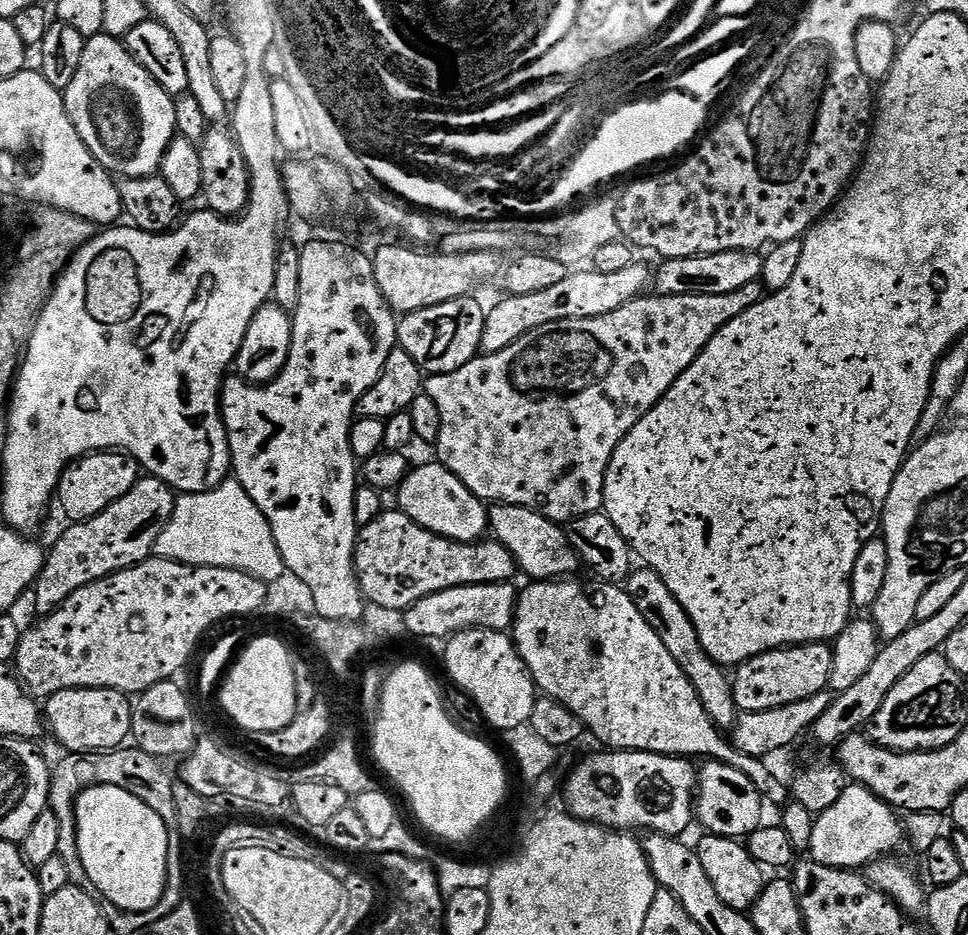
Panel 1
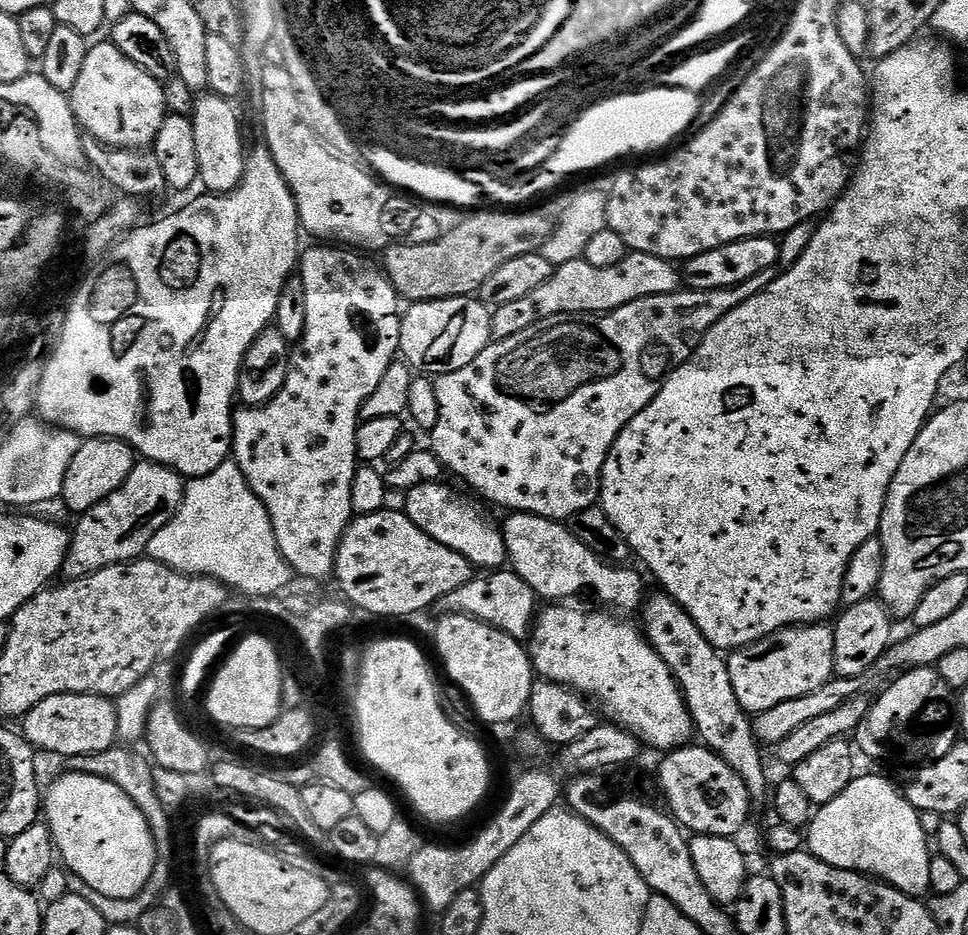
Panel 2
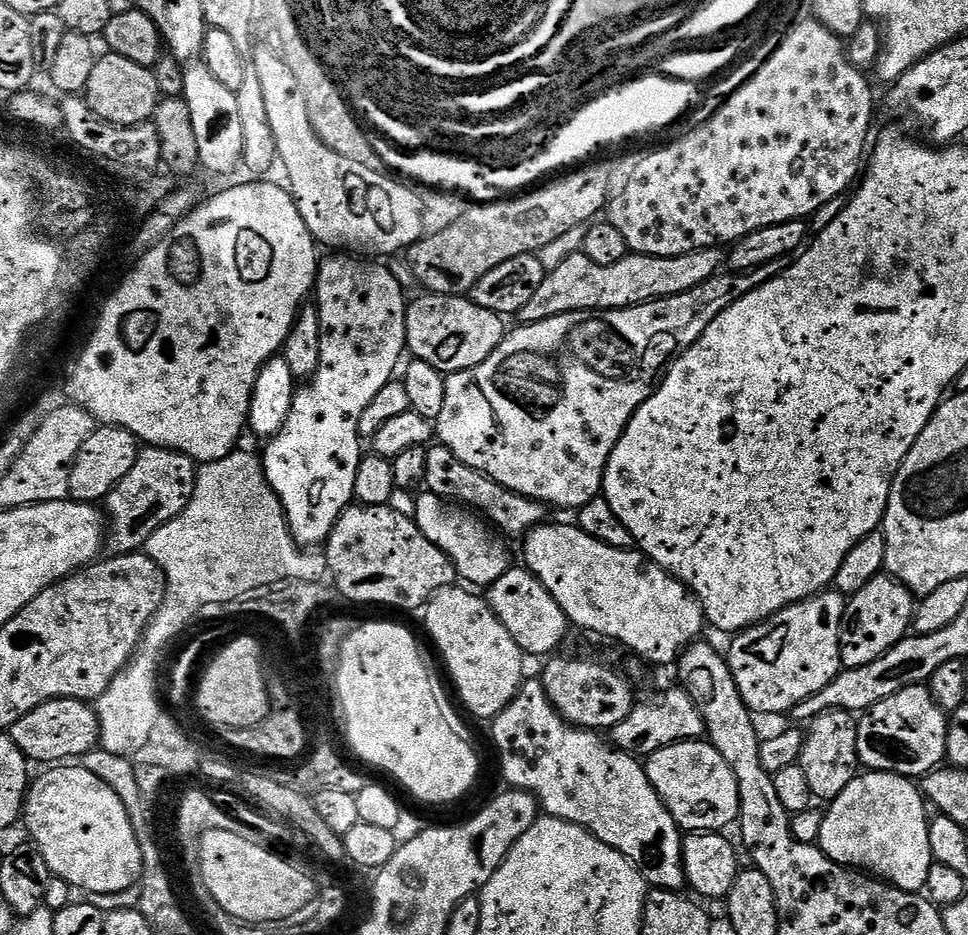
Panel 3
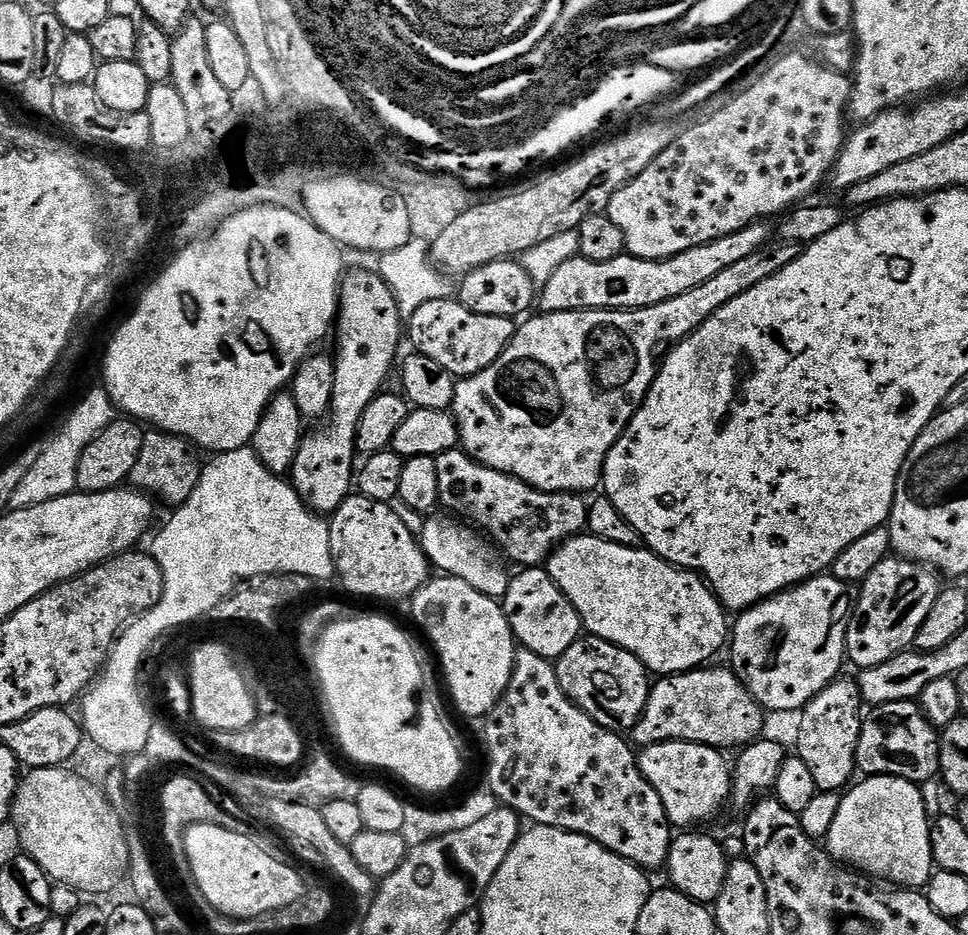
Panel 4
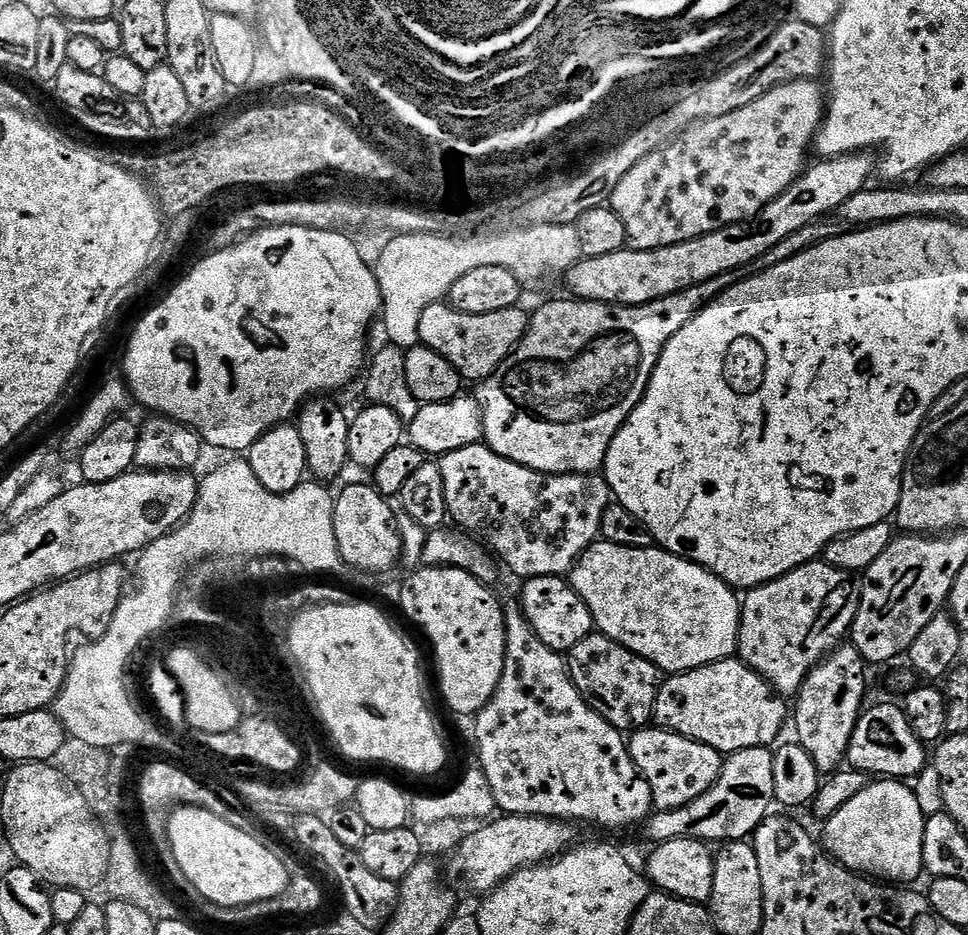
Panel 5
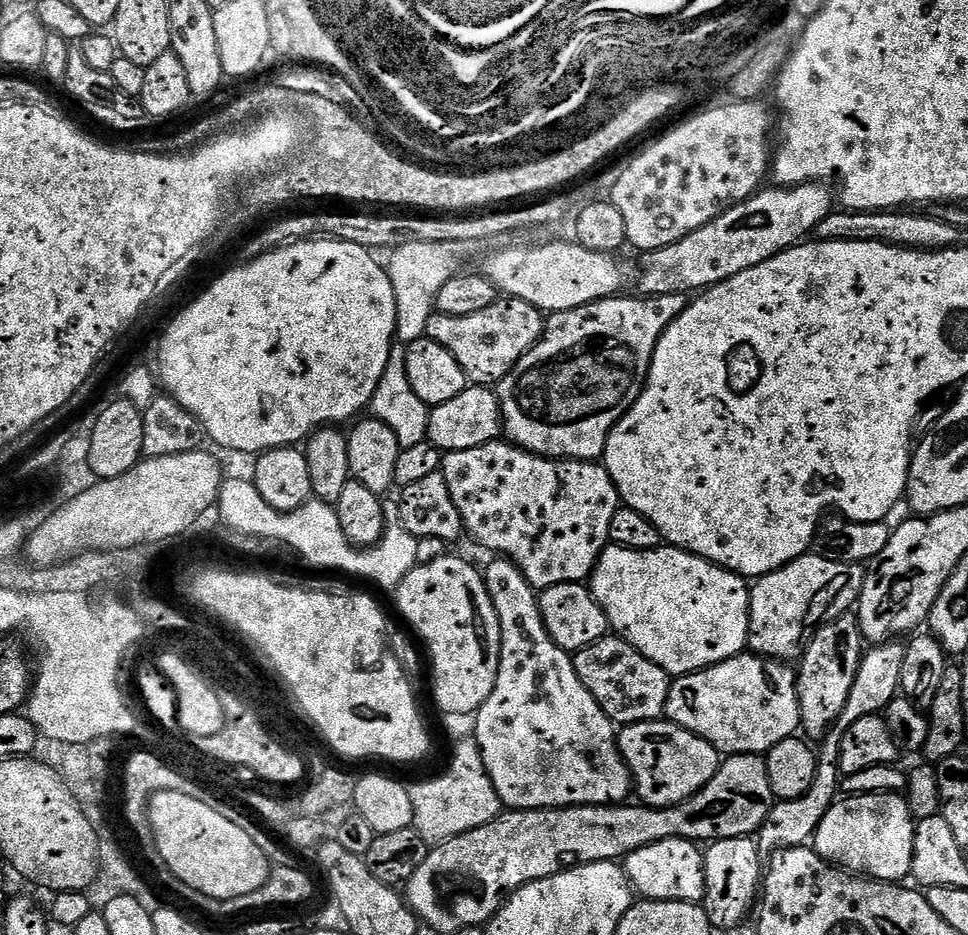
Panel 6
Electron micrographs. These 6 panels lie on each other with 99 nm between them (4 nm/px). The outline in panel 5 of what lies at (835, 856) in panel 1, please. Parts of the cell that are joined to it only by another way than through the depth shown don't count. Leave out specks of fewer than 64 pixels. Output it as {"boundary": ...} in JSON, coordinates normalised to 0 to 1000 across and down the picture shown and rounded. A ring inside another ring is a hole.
{"boundary":[[[909,832],[882,849],[866,871],[850,878],[849,907],[865,924],[879,933],[938,948],[952,937],[952,892],[957,867],[950,856],[926,832]]]}

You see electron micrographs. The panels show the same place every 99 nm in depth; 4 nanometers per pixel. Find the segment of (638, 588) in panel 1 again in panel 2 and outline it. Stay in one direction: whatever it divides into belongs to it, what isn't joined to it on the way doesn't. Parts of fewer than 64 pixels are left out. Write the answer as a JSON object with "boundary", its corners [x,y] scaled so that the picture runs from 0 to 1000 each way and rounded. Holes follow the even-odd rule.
{"boundary":[[[685,631],[670,636],[663,647],[665,667],[663,675],[670,689],[688,708],[694,723],[702,733],[702,741],[715,766],[717,783],[724,787],[726,795],[735,800],[767,832],[773,850],[778,857],[785,858],[789,850],[794,850],[793,826],[789,822],[789,809],[786,797],[781,790],[779,770],[762,751],[762,742],[758,742],[758,734],[754,729],[752,707],[745,694],[739,693],[717,670],[717,661],[709,657],[709,652],[695,637]],[[745,702],[745,703],[744,703]]]}

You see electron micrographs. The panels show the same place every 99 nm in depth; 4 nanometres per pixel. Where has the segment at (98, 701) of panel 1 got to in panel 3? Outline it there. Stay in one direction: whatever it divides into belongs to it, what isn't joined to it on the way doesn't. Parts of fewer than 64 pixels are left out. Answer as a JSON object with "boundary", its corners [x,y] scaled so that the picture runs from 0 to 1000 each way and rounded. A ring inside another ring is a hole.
{"boundary":[[[49,749],[43,755],[39,755],[27,768],[14,772],[10,781],[12,793],[25,803],[30,814],[45,817],[41,819],[54,819],[59,815],[74,815],[80,811],[96,803],[103,796],[103,769],[99,767],[99,758],[94,752],[86,749]]]}

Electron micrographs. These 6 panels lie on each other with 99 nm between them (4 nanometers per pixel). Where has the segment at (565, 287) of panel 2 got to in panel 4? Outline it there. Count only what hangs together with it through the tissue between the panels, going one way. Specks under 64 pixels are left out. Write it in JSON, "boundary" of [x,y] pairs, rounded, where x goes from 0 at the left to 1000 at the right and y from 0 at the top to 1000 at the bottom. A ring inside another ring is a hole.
{"boundary":[[[782,237],[762,246],[758,250],[750,250],[738,259],[729,259],[725,263],[717,263],[717,267],[709,267],[696,276],[687,278],[664,278],[658,274],[644,273],[630,280],[610,280],[600,273],[595,273],[589,280],[581,280],[576,289],[568,296],[556,312],[556,329],[564,334],[602,334],[604,332],[652,332],[670,329],[680,323],[688,323],[692,319],[700,319],[700,314],[709,314],[709,310],[717,310],[717,306],[725,306],[733,297],[739,297],[745,289],[751,289],[758,280],[767,276],[775,276],[775,272],[785,268],[794,260],[794,241]]]}

